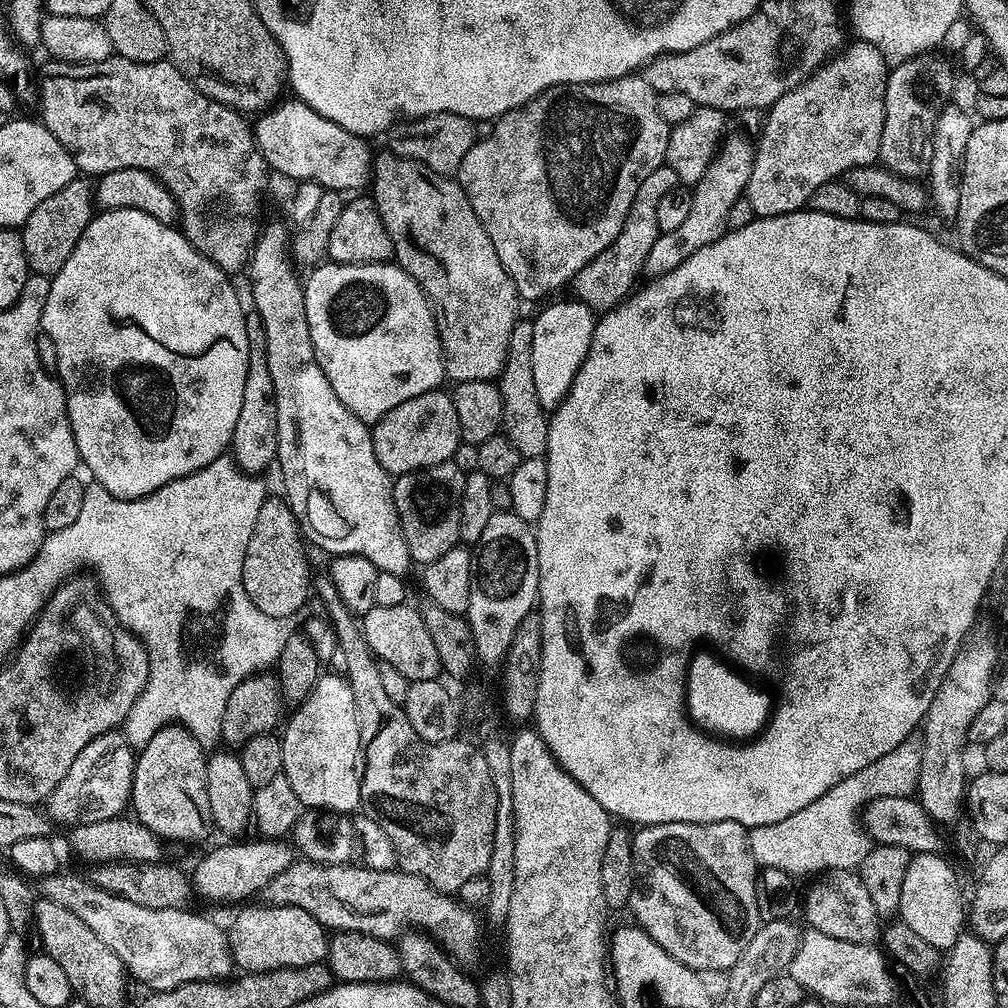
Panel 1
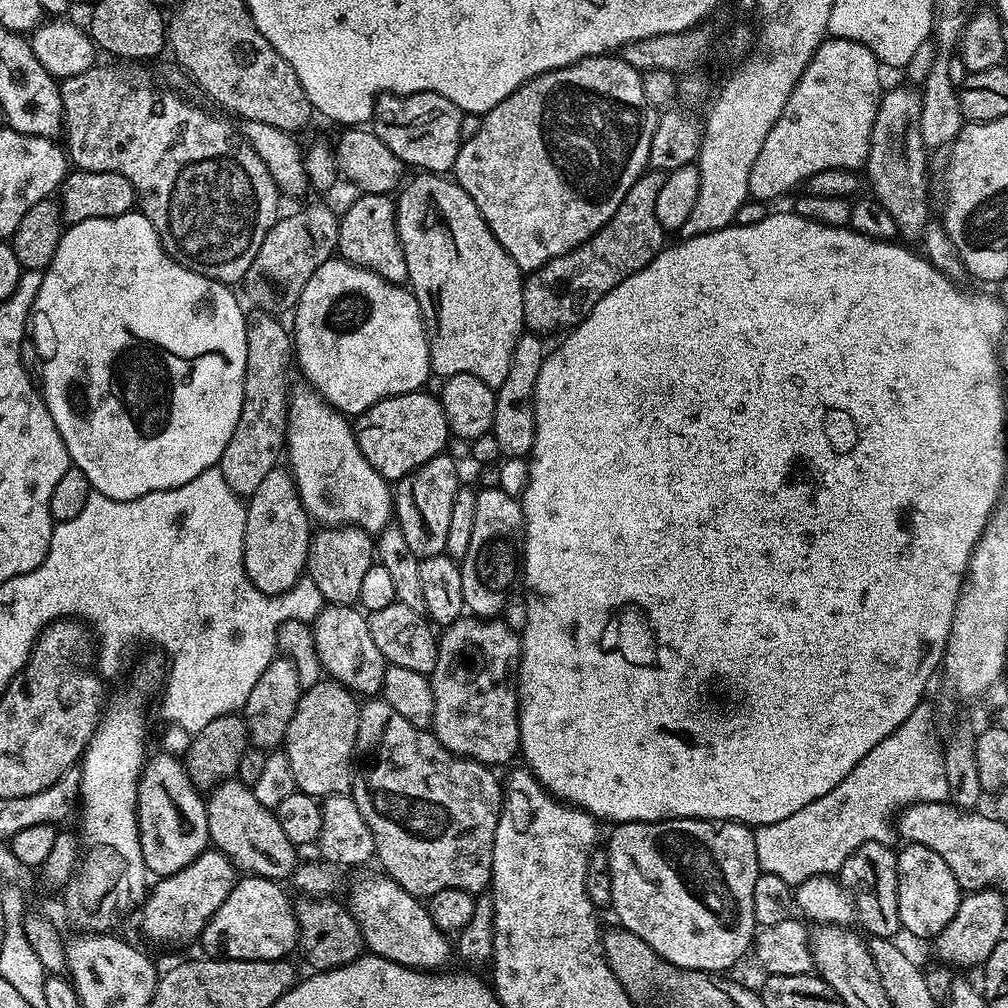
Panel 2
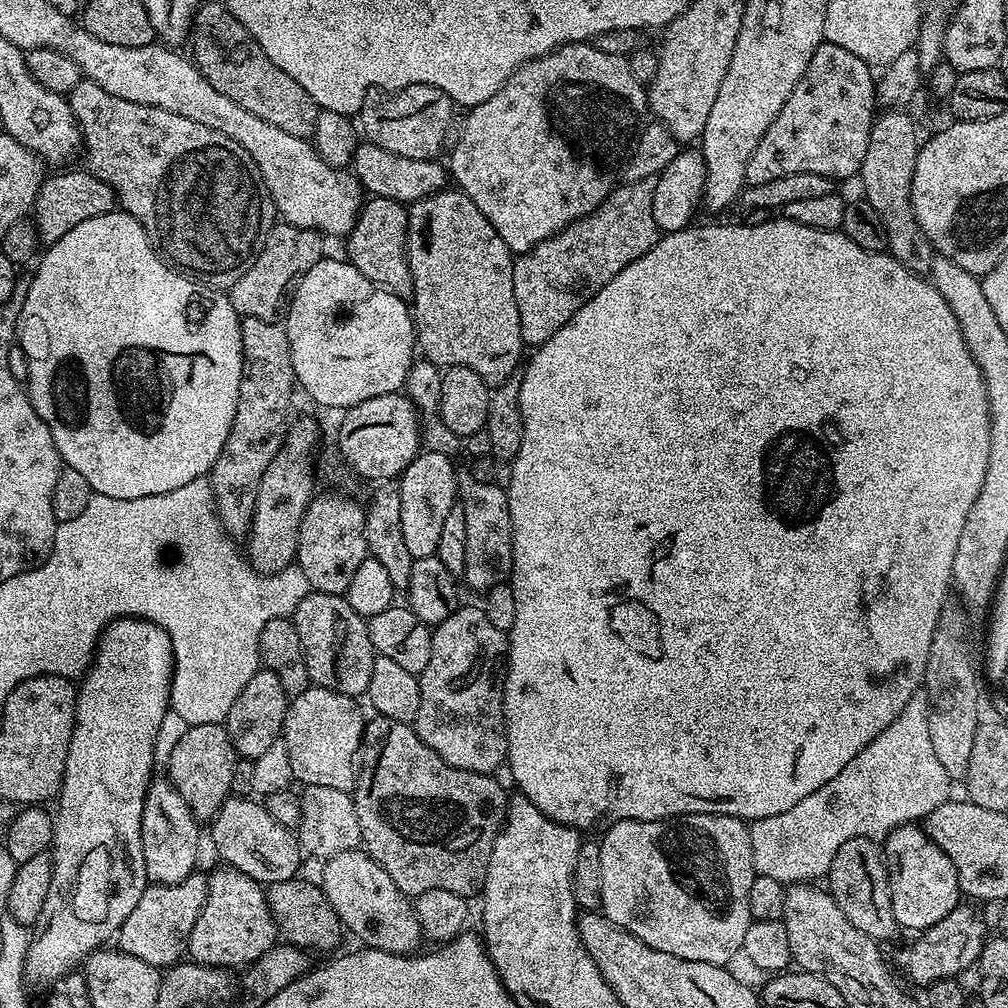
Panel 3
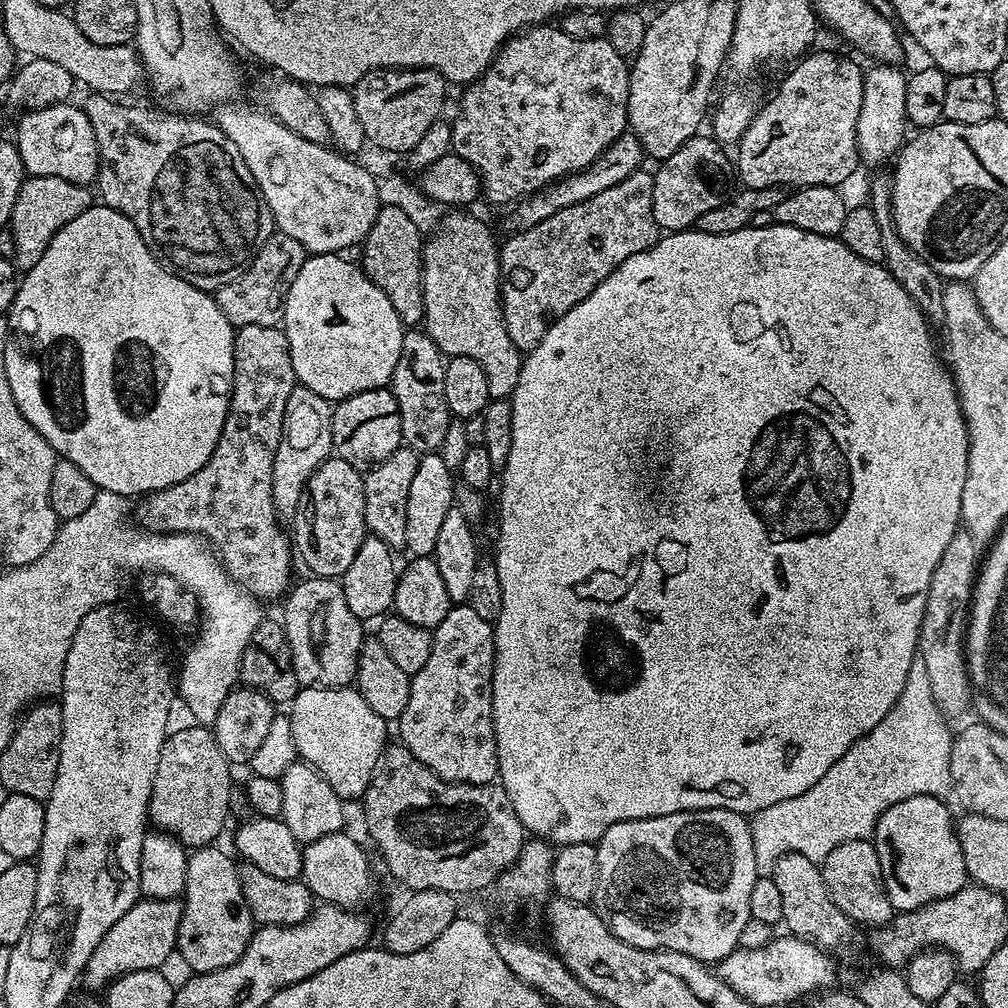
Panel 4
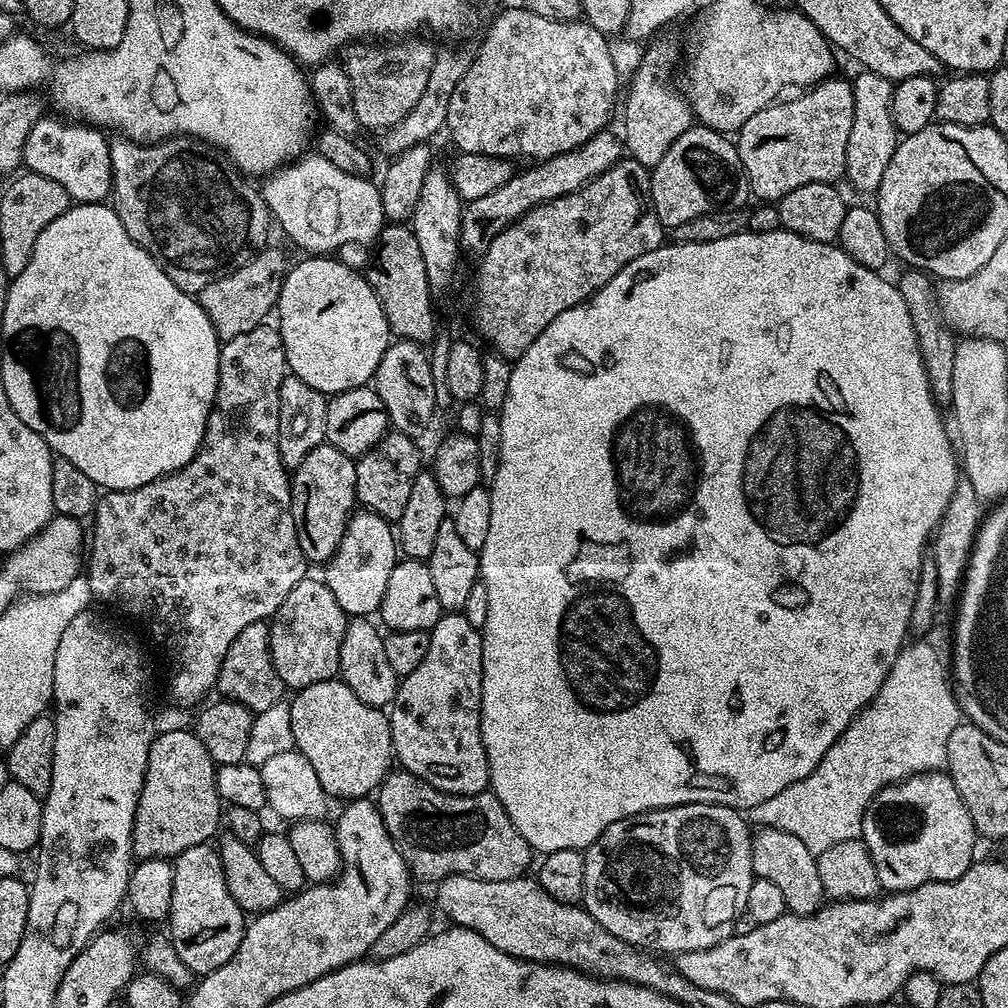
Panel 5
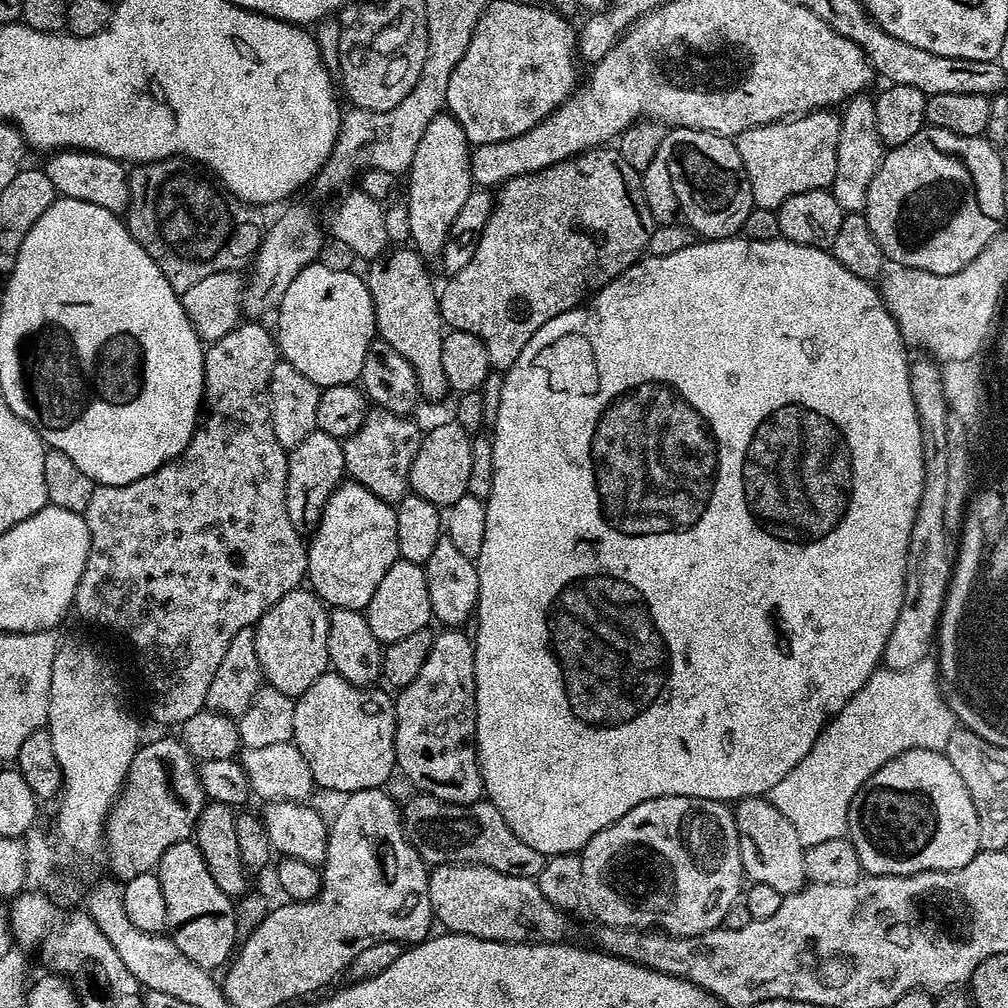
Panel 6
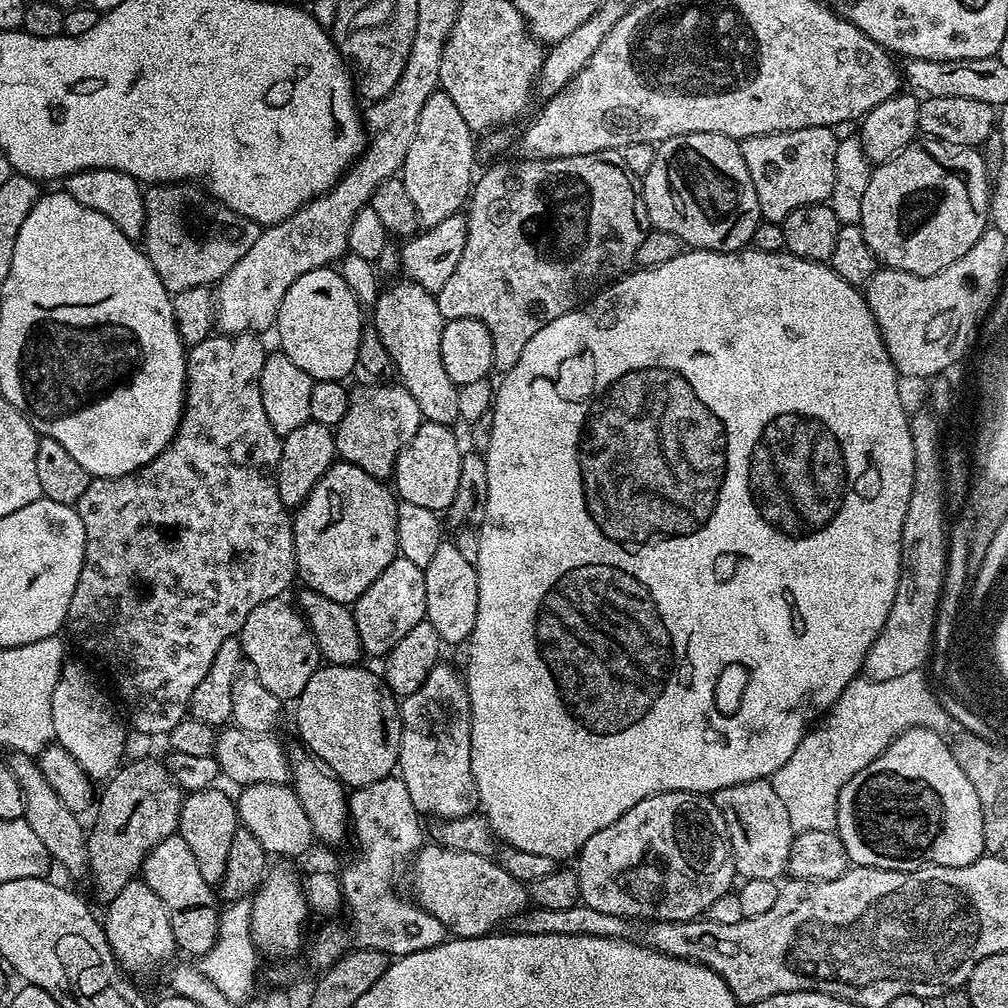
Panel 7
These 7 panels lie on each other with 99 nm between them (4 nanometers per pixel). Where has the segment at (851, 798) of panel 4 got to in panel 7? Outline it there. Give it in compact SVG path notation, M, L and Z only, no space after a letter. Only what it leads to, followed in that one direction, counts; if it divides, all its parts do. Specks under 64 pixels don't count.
M918 671L885 680L867 678L851 680L823 719L815 725L817 728L813 732L812 729L805 731L802 742L798 742L798 750L790 754L790 762L786 762L786 766L782 766L770 777L774 790L778 790L778 798L782 798L782 806L786 806L786 814L790 814L790 822L796 832L810 830L836 832L838 794L842 794L842 786L846 786L846 782L850 782L850 778L854 778L858 770L866 770L866 766L870 766L870 762L874 762L874 758L878 758L878 754L887 750L890 742L906 730L911 728L944 730L944 727L949 726L950 719L944 712L937 693L932 693L932 688L924 675L923 671Z

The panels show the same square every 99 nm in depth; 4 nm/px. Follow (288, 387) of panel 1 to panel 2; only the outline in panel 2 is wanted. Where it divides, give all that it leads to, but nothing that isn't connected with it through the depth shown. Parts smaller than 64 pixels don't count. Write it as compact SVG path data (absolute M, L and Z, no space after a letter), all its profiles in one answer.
M293 391L288 402L286 464L288 460L300 501L317 525L360 528L369 534L383 532L394 516L394 492L389 481L366 462L349 417L315 391L307 391Z

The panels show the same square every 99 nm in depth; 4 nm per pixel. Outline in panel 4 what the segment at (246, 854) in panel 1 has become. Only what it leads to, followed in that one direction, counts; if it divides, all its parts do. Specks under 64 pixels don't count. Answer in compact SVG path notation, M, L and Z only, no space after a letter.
M141 898L136 901L110 930L106 930L106 938L94 946L94 954L90 954L88 965L84 968L82 984L88 988L100 988L112 983L117 976L125 976L127 972L137 972L147 968L163 969L164 963L176 952L178 926L182 918L183 903L174 900L150 900Z

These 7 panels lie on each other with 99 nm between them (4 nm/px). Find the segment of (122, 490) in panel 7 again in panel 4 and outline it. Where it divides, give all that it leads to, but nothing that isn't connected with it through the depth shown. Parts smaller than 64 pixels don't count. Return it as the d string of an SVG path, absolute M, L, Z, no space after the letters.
M246 326L239 329L234 342L234 374L232 395L228 398L228 417L222 426L218 446L214 446L214 454L210 454L206 466L202 466L198 474L190 474L190 478L169 488L147 493L137 503L141 504L134 508L134 516L136 514L144 523L141 525L153 533L186 532L203 538L218 557L228 577L249 596L261 602L272 600L275 596L283 597L290 588L288 579L292 576L294 544L289 533L276 525L278 513L272 493L272 471L276 451L284 439L286 398L290 398L290 390L297 386L290 346L283 327Z

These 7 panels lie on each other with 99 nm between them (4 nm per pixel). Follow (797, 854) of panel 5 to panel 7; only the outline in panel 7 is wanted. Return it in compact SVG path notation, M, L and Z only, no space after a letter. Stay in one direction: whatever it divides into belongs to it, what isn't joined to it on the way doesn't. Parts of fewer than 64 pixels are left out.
M771 779L751 780L734 786L726 786L714 794L722 818L726 822L728 840L732 843L732 861L736 876L744 880L766 878L779 881L788 870L790 846L794 829L778 790L774 790Z

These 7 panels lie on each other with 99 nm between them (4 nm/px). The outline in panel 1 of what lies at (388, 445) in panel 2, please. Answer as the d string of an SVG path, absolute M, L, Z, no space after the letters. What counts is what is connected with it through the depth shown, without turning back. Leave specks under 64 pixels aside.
M444 390L418 394L418 398L394 406L394 410L371 425L370 431L374 454L378 454L378 462L393 477L427 470L435 464L447 464L462 443L458 410L454 410L451 395Z

